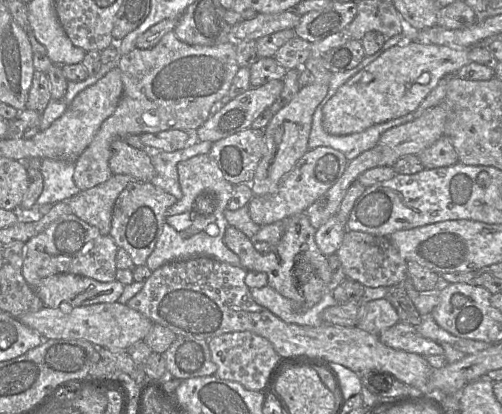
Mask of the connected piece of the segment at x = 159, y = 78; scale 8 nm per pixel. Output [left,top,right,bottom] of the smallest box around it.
[73,31,240,191]

